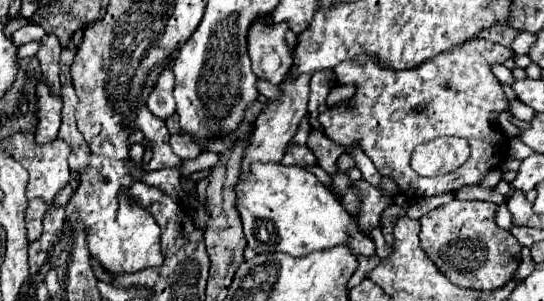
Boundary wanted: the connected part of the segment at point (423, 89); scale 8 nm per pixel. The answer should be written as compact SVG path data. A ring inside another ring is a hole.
M474 38L450 52L442 52L434 56L432 60L426 60L416 68L410 68L406 72L386 72L384 68L378 68L378 64L362 64L362 60L346 60L346 64L340 64L336 74L338 86L354 84L356 92L352 98L342 100L334 106L330 106L326 112L318 116L320 124L324 126L328 138L332 138L340 146L348 146L352 142L358 142L362 150L370 156L378 172L390 180L396 182L398 194L402 194L406 200L418 200L418 198L430 198L440 194L452 194L458 188L464 186L480 186L480 182L486 178L486 174L502 164L508 152L508 140L504 140L504 134L490 124L492 114L500 114L510 110L510 102L504 96L502 84L492 72L492 64L504 64L508 58L512 58L514 52L502 44L494 44L484 38ZM438 136L458 136L466 138L468 144L472 144L472 156L468 162L458 168L456 172L450 172L446 176L436 178L424 178L418 176L410 168L410 154L416 146L434 140Z

